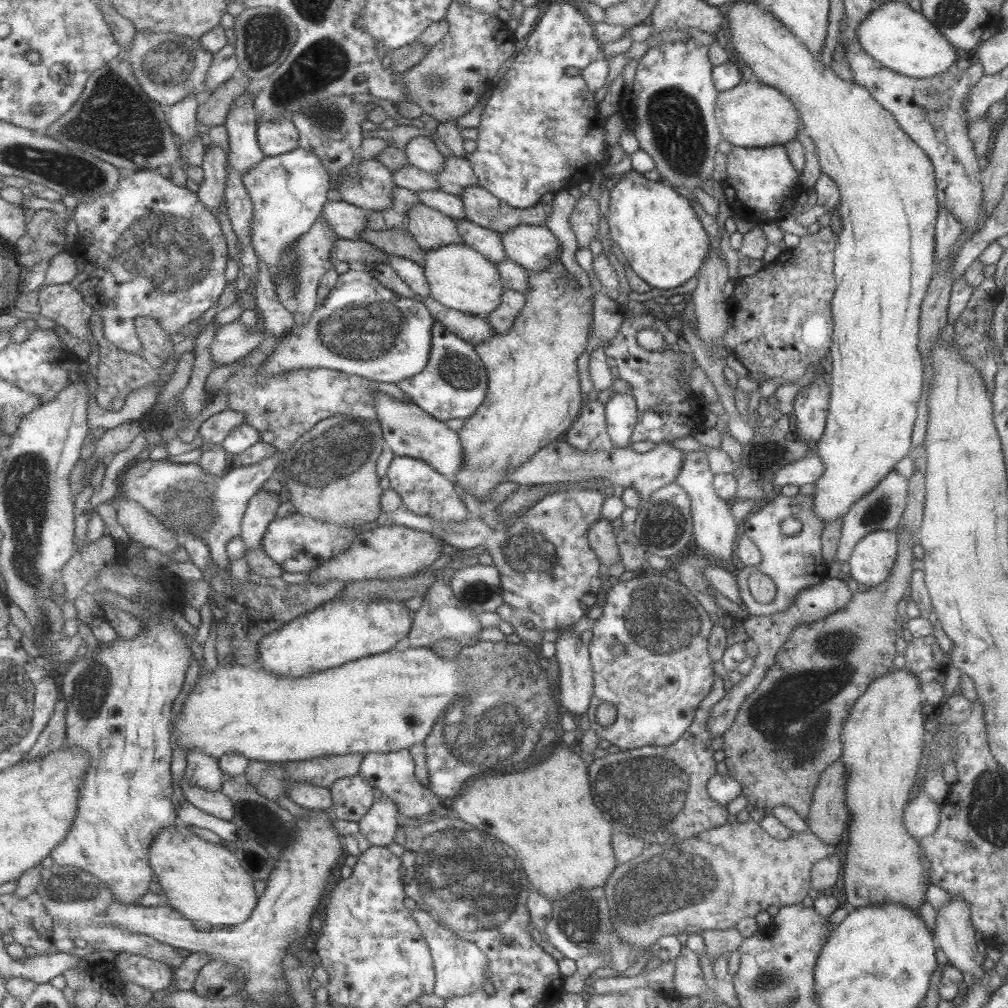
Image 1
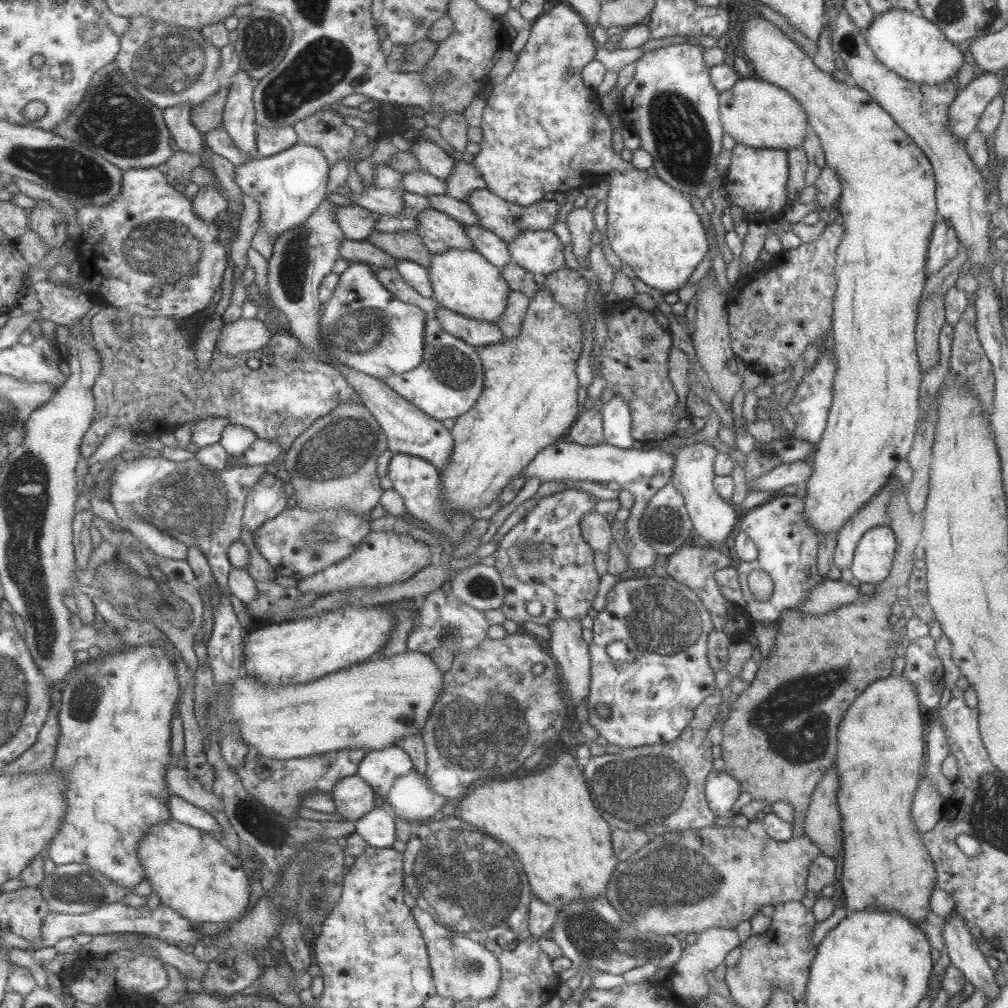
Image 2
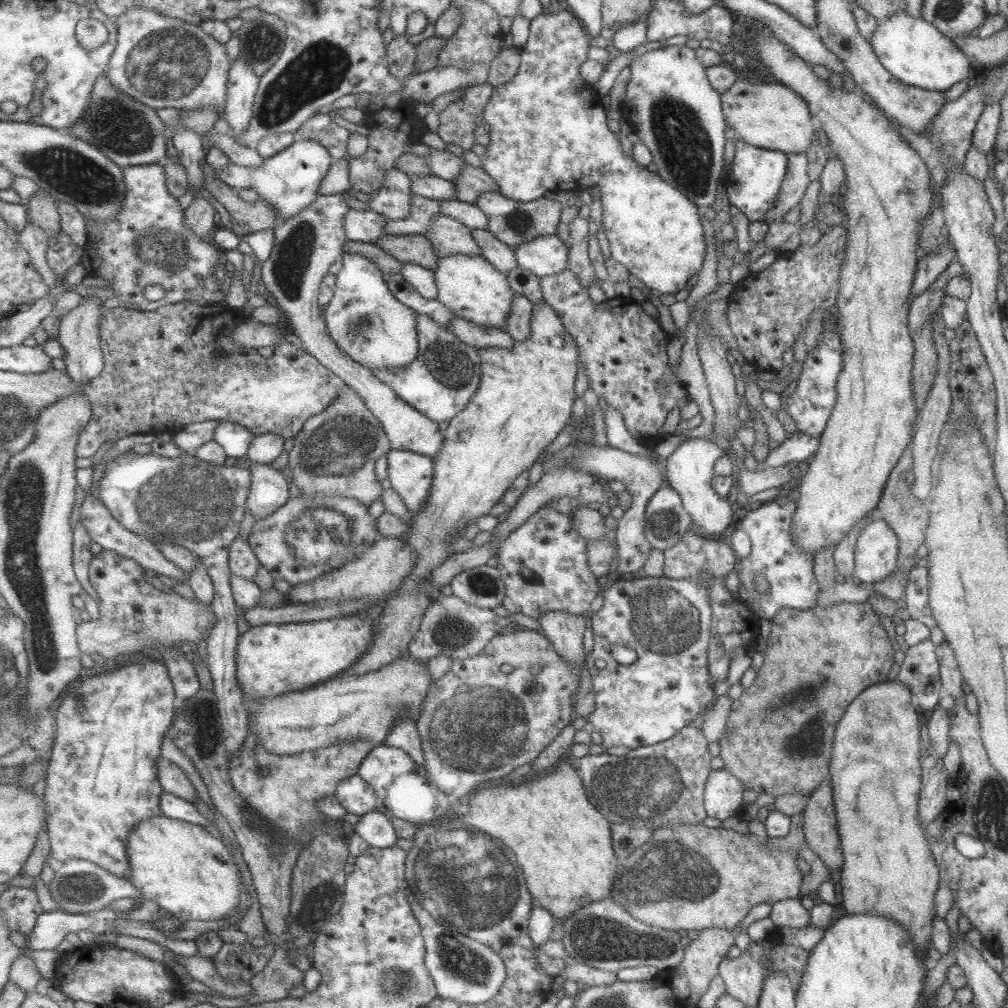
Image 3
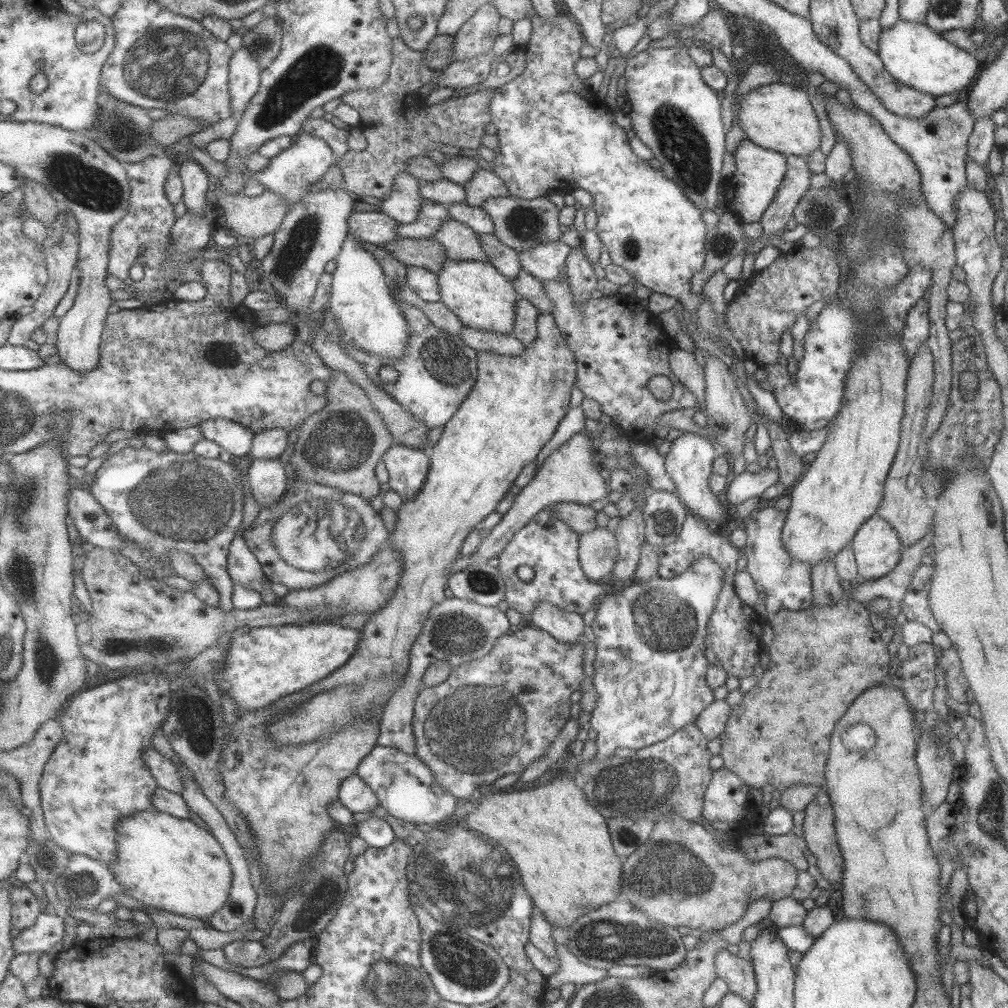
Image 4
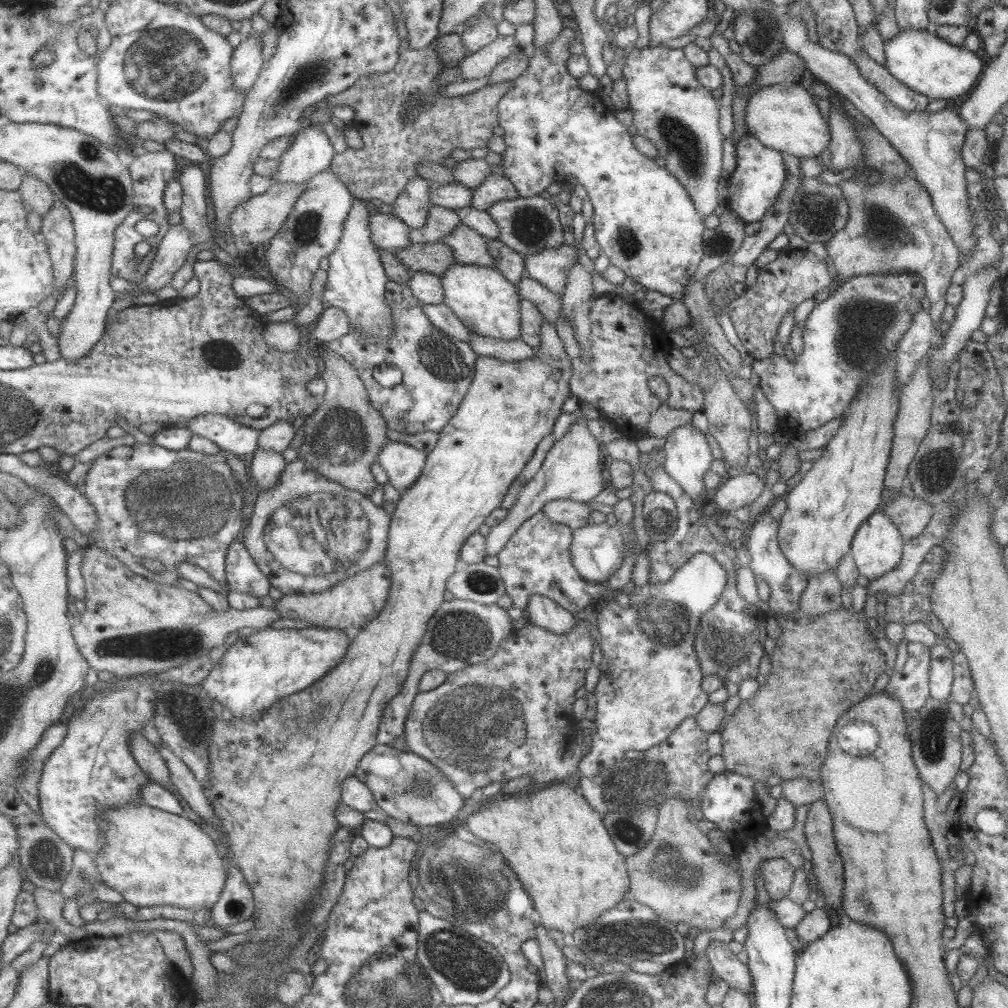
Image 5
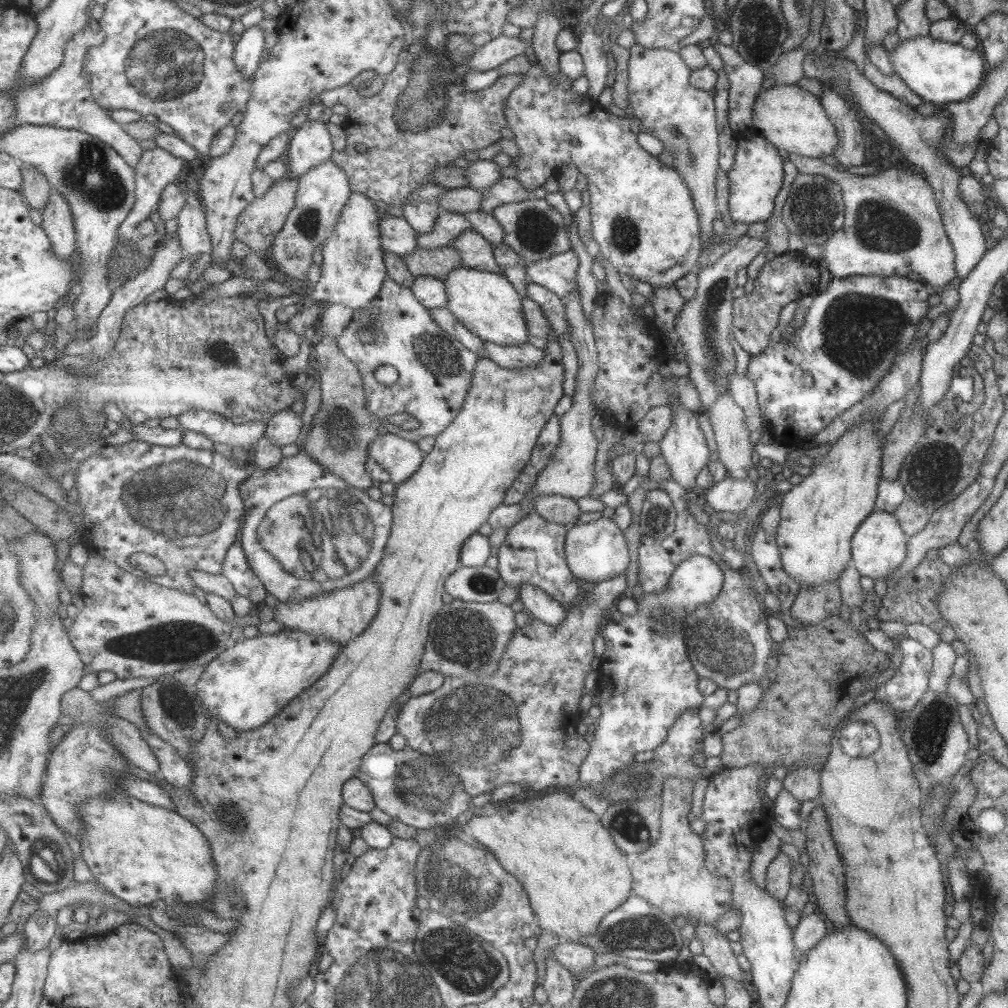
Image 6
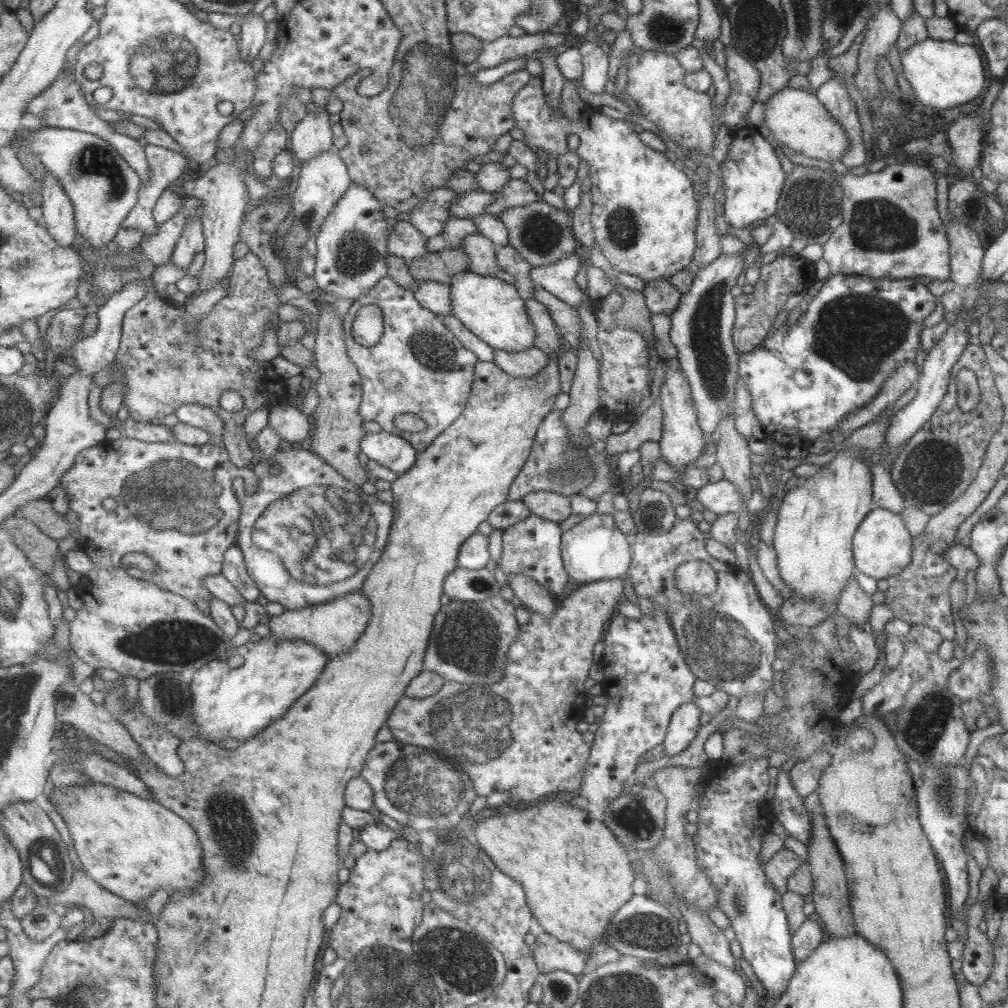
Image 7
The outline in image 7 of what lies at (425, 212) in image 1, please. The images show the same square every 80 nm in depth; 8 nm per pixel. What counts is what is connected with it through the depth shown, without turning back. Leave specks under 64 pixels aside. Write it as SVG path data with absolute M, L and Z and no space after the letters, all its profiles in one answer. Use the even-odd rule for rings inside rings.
M482 233L471 234L462 246L467 251L471 260L471 271L480 273L482 276L495 276L509 284L516 285L517 278L509 272L505 272L498 264L497 252L499 247Z

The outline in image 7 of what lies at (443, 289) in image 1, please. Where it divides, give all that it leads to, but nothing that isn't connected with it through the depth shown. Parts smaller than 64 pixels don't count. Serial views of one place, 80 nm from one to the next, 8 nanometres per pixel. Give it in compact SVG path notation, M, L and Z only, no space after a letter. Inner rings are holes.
M472 271L455 275L450 285L454 315L493 349L523 352L535 347L537 332L529 316L526 300L516 285L495 276L482 276Z

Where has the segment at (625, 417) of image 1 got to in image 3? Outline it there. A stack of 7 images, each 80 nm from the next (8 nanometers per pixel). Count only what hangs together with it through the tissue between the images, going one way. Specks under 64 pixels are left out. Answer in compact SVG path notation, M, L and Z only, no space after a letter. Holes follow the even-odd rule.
M607 406L604 422L607 444L613 448L618 448L619 450L623 450L629 454L636 454L637 456L646 456L649 451L652 451L647 447L637 444L637 440L626 429L622 416L614 408L608 408Z

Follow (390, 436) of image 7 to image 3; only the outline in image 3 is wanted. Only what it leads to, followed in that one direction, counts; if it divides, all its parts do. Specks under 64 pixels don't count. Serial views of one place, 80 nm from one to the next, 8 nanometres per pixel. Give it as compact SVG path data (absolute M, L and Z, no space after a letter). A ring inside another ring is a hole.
M392 449L388 452L389 479L392 487L403 497L407 508L411 512L418 513L428 503L429 495L433 488L433 480L436 479L435 460L418 452L403 449Z

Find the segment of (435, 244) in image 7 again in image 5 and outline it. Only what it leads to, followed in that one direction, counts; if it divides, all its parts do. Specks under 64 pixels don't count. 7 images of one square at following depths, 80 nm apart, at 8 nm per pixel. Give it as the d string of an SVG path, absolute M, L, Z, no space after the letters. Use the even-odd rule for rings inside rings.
M434 205L429 213L425 228L411 229L411 242L414 244L433 244L443 242L447 235L463 225L457 211Z

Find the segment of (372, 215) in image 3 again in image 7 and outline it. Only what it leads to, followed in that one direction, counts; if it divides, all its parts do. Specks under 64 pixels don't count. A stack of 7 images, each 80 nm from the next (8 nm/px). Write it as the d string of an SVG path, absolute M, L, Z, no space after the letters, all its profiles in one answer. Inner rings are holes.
M392 222L389 234L389 254L405 258L408 262L429 255L427 238L410 222Z

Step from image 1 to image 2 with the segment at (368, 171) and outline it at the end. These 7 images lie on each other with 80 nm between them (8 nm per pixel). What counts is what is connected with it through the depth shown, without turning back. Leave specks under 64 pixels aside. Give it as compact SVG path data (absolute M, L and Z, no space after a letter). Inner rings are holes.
M391 165L377 167L376 179L371 186L365 187L360 195L351 194L355 205L367 208L381 215L399 216L405 207L404 172Z

